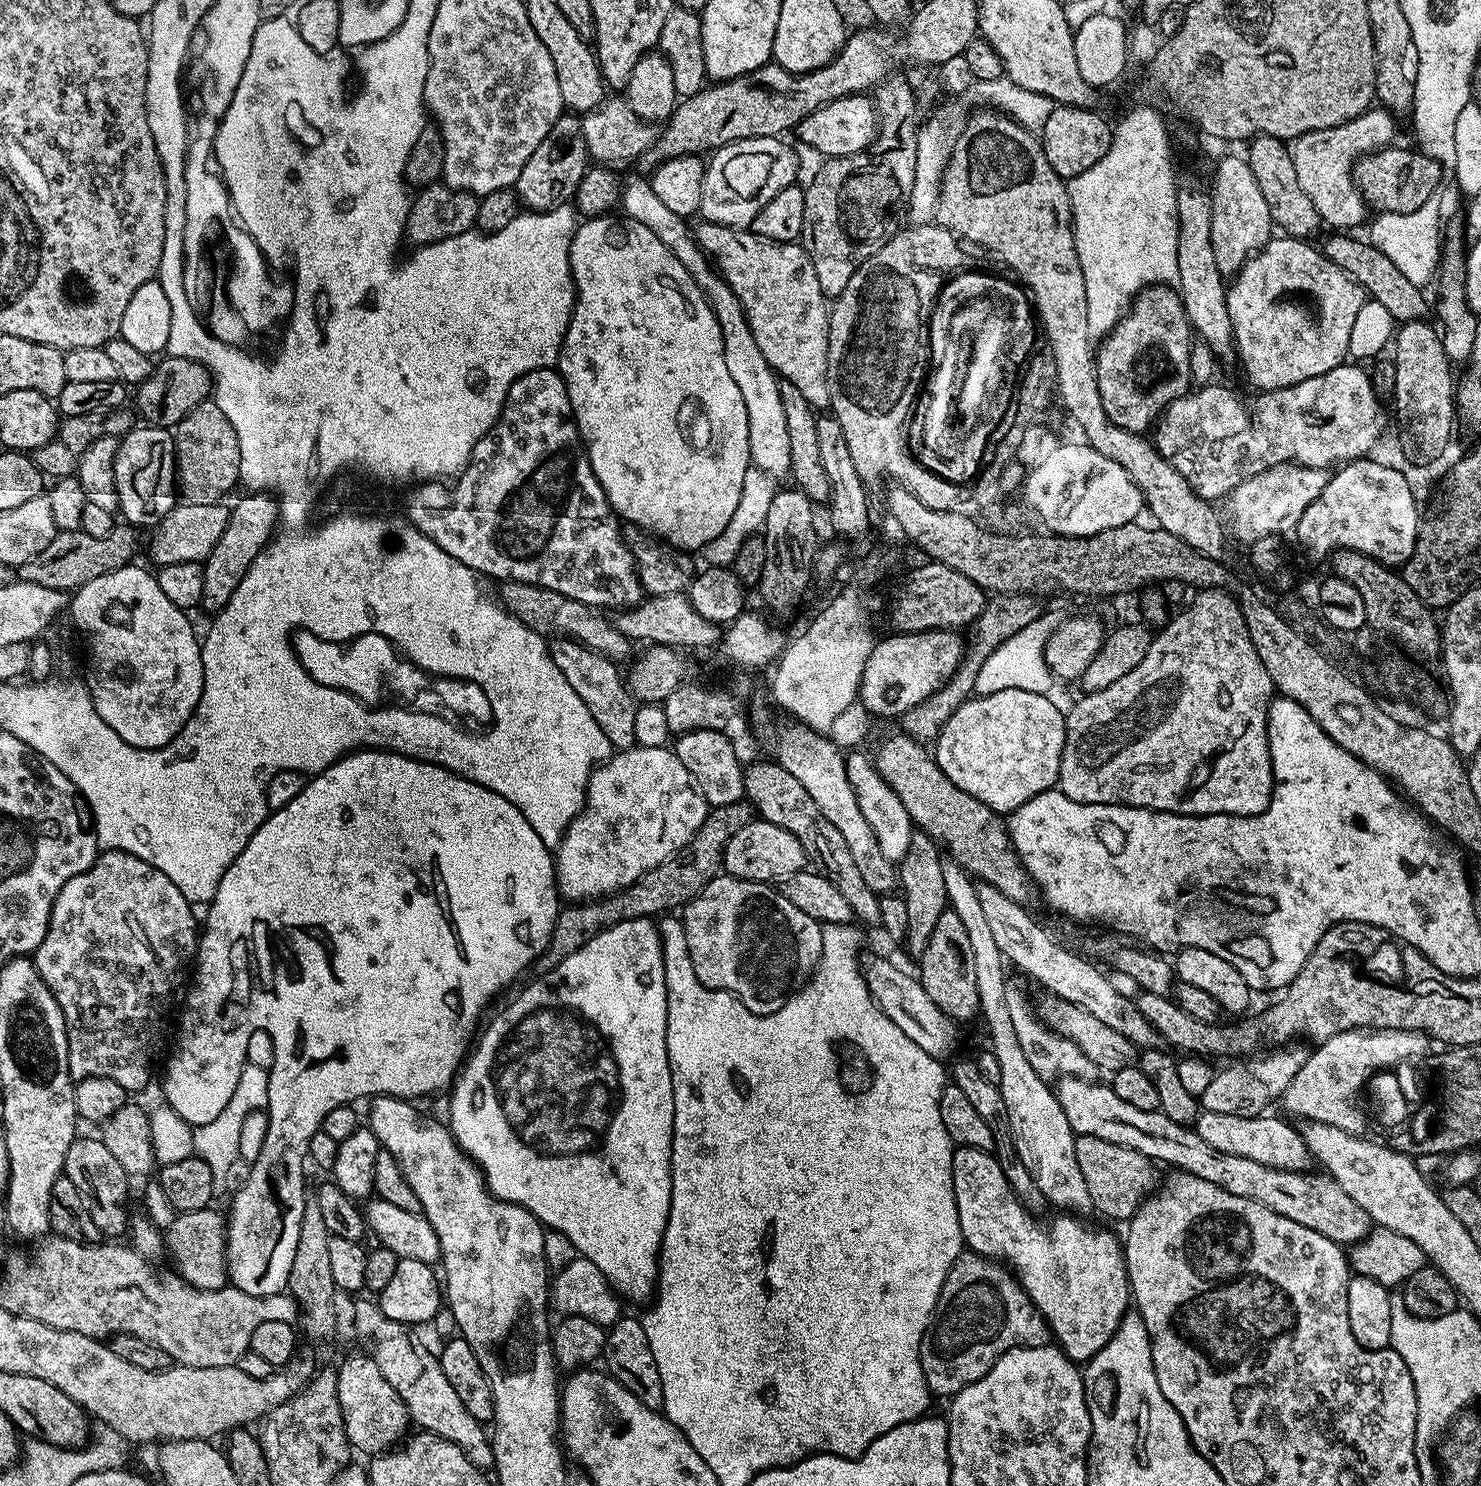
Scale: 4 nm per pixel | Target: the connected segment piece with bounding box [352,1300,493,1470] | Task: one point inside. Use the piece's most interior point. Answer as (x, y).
(409, 1366)

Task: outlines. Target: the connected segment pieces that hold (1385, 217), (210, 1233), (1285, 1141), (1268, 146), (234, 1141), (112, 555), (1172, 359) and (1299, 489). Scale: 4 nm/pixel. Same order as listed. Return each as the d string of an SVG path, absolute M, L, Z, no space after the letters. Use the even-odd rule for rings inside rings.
M1431 196L1418 208L1410 211L1405 217L1394 212L1379 213L1369 223L1370 232L1367 239L1376 249L1381 250L1382 254L1394 266L1401 271L1410 282L1420 287L1425 287L1432 279L1435 279L1440 267L1442 255L1442 196Z
M209 1206L202 1210L181 1212L176 1221L166 1228L166 1252L172 1255L171 1267L177 1276L183 1278L197 1292L222 1290L229 1283L228 1259L226 1258L226 1216L223 1211L215 1212Z
M1201 1111L1194 1121L1196 1132L1214 1146L1214 1150L1223 1150L1225 1154L1238 1154L1242 1158L1254 1158L1262 1166L1274 1166L1278 1170L1303 1172L1309 1167L1310 1153L1306 1142L1300 1137L1299 1127L1279 1120L1273 1114L1261 1114L1242 1118L1238 1114L1216 1114Z
M1262 135L1253 137L1248 146L1246 159L1266 201L1266 206L1269 207L1273 225L1285 235L1293 236L1296 239L1312 238L1312 235L1322 228L1322 221L1318 210L1314 209L1313 202L1299 185L1289 145L1273 136Z
M244 1066L244 1069L239 1069L238 1075L234 1080L234 1087L231 1092L227 1093L228 1100L219 1105L218 1111L213 1115L210 1122L205 1124L195 1125L192 1129L192 1150L198 1157L202 1158L202 1162L206 1162L206 1166L210 1166L210 1174L214 1174L214 1182L216 1185L223 1185L226 1174L230 1171L230 1166L235 1160L241 1159L242 1152L240 1152L240 1139L244 1136L244 1123L248 1120L248 1115L251 1112L267 1109L268 1107L268 1069L253 1068L251 1066Z
M127 522L117 523L116 527L106 534L106 538L93 538L85 532L57 531L55 538L38 554L24 565L23 579L34 582L38 586L48 586L50 590L71 593L86 586L86 582L94 582L94 578L102 578L102 574L110 574L119 568L127 568L133 563L136 551L141 551L141 533Z
M1153 284L1136 295L1128 311L1109 330L1107 336L1099 341L1094 354L1098 394L1110 423L1117 424L1127 432L1147 433L1159 421L1170 402L1190 391L1191 384L1188 383L1192 380L1192 340L1192 323L1188 320L1179 291L1175 287Z
M1280 463L1270 470L1256 474L1254 478L1243 480L1227 501L1231 535L1245 544L1251 544L1270 535L1282 536L1284 532L1291 533L1303 510L1322 494L1329 475L1329 471L1325 468Z

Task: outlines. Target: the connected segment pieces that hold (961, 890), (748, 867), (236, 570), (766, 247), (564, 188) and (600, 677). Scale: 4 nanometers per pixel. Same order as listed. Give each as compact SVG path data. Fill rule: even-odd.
M949 855L942 859L942 878L946 882L948 907L954 914L958 914L958 918L962 918L962 926L966 926L966 934L970 937L974 953L974 975L980 995L979 1015L982 1020L984 1016L988 1023L988 1036L992 1039L990 1051L998 1058L998 1066L1002 1070L1000 1093L1006 1101L1006 1114L1018 1158L1022 1158L1022 1166L1030 1170L1030 1178L1034 1178L1038 1190L1042 1190L1045 1201L1051 1207L1053 1204L1056 1210L1068 1214L1091 1213L1093 1206L1090 1190L1086 1186L1086 1178L1082 1178L1082 1169L1078 1167L1077 1135L1070 1122L1066 1122L1066 1114L1062 1114L1062 1106L1053 1085L1041 1078L1034 1066L1030 1066L1026 1054L1022 1054L1022 1046L1018 1046L1018 1034L1014 1034L1014 1022L1010 1022L1010 1006L1006 1006L1006 994L1010 987L1008 976L1004 973L1006 961L998 950L998 942L994 942L990 925L978 903L977 883Z
M754 818L730 842L726 842L723 871L739 880L757 880L760 884L779 882L790 874L803 872L810 861L802 842L790 834L790 830L782 830L782 826L774 826L774 822L766 822Z
M267 492L244 494L236 505L234 503L231 505L226 530L222 530L218 546L214 546L214 550L202 562L204 577L200 604L209 614L222 611L230 602L234 590L238 590L238 582L246 578L246 570L250 570L254 558L258 558L258 554L268 547L279 523L279 499Z
M707 222L695 225L694 235L700 249L711 259L715 271L723 276L730 290L734 290L740 300L740 305L744 307L748 325L754 334L754 342L758 342L758 350L762 350L762 358L766 358L766 362L776 371L781 381L800 391L802 398L806 398L806 402L810 402L814 410L827 409L832 403L828 381L830 300L824 295L818 282L818 274L814 274L814 262L810 262L803 244L774 242L770 238L754 234L748 228L731 228L725 224Z
M560 115L558 122L554 122L550 134L542 138L534 154L530 154L526 166L522 166L522 174L518 174L514 191L527 211L549 212L569 203L575 197L578 182L582 182L590 167L590 157L586 150L586 142L582 138L580 122L579 115Z
M552 638L547 641L548 656L562 670L566 682L586 702L586 710L590 710L590 718L598 722L602 734L611 742L613 749L623 750L637 747L636 740L636 707L638 701L628 689L625 677L619 672L617 665L602 654L590 650L579 640Z

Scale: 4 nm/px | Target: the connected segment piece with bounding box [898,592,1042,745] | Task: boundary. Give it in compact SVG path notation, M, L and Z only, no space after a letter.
M1005 592L993 595L985 603L984 608L971 625L972 637L967 637L964 659L960 661L952 676L944 681L936 692L927 696L922 702L918 702L909 712L905 712L903 716L899 717L898 724L904 727L901 728L903 735L922 745L935 741L942 726L950 720L950 714L954 714L954 710L958 710L958 706L962 706L964 701L975 693L978 670L982 668L982 662L986 662L986 658L990 658L990 654L994 654L994 650L998 650L998 646L1002 646L1002 642L1014 638L1014 634L1018 634L1018 630L1030 626L1030 622L1034 622L1042 614L1042 608L1036 605L1036 600L1037 597L1032 594Z

